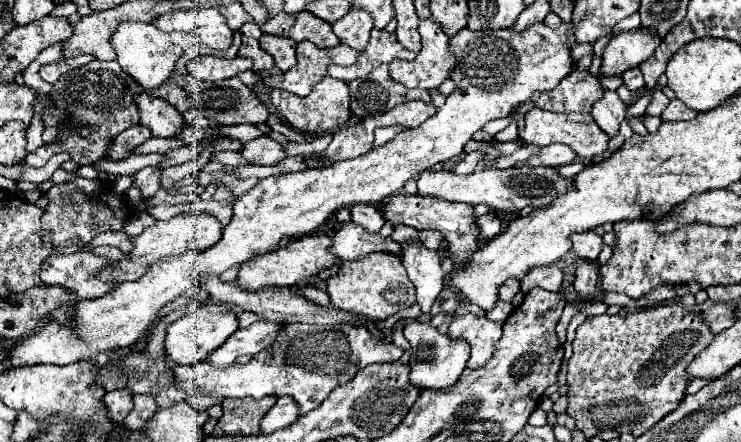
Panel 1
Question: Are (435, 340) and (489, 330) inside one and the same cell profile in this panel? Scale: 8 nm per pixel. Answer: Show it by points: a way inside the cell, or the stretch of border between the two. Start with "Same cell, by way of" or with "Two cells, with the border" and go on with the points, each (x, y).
Two cells, with the border (445, 330), (447, 337), (450, 337), (453, 341), (461, 340), (466, 341), (469, 344), (471, 352), (469, 360), (467, 361), (466, 368)

